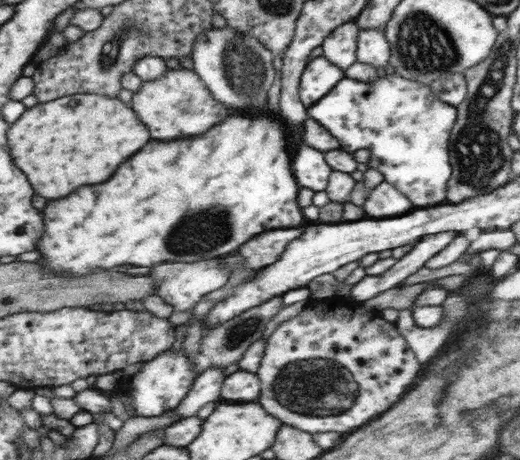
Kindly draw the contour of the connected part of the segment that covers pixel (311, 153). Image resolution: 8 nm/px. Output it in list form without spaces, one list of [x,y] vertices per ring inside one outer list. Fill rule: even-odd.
[[[303,143],[294,156],[293,173],[302,188],[326,191],[332,168],[327,164],[324,151]]]

